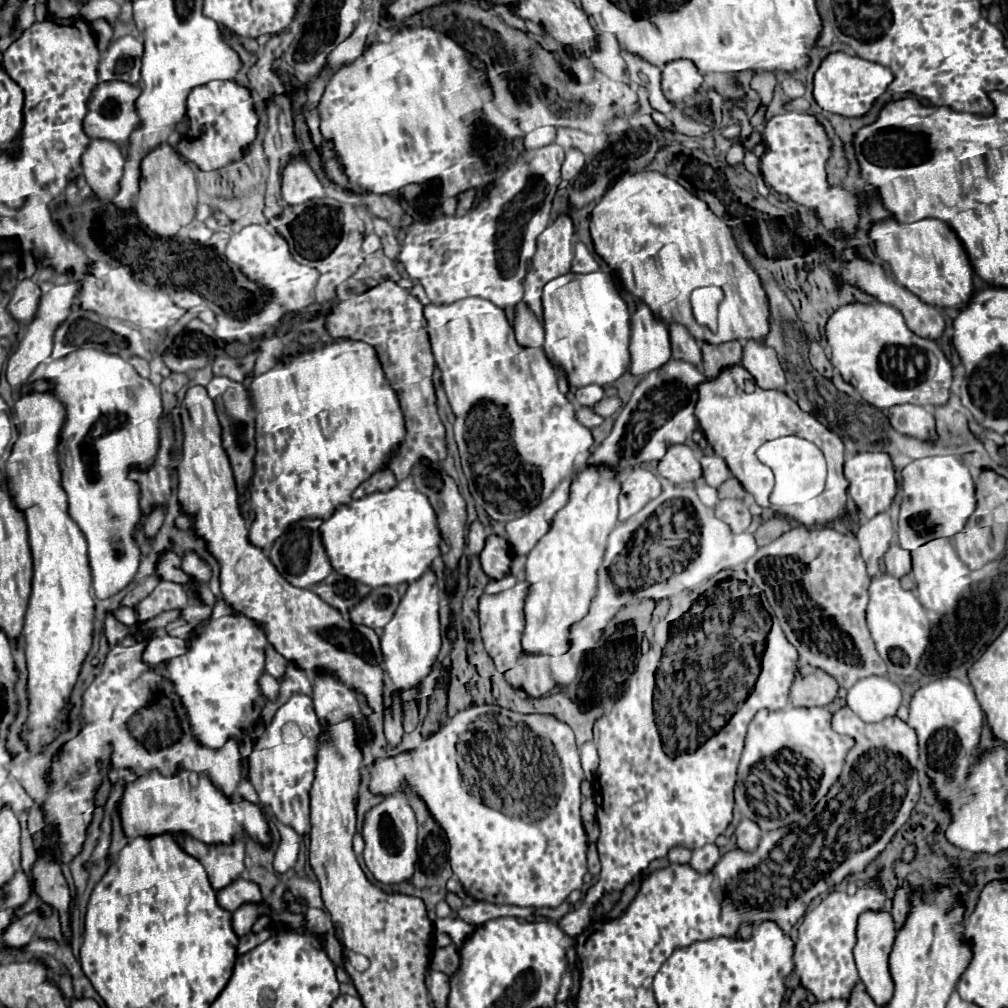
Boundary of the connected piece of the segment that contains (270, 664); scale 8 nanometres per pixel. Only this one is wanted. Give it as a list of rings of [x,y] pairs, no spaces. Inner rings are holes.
[[[268,646],[268,652],[266,652],[266,672],[270,676],[274,676],[278,682],[282,682],[284,678],[284,672],[286,672],[286,660],[284,656],[280,656],[272,646]]]

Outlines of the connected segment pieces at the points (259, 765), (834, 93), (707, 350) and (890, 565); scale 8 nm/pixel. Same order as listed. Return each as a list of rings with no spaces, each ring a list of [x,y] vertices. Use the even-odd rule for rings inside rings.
[[[292,696],[284,706],[278,708],[264,734],[254,744],[248,758],[250,782],[256,788],[260,802],[266,804],[278,822],[292,826],[298,834],[310,832],[308,820],[308,792],[314,782],[316,752],[320,748],[320,722],[316,718],[310,696]]]
[[[830,52],[814,72],[812,94],[818,106],[826,112],[834,112],[840,116],[862,116],[872,108],[872,102],[886,90],[892,80],[892,72],[882,64],[858,56],[848,56],[846,52]]]
[[[730,340],[724,344],[702,344],[702,366],[706,378],[718,376],[718,372],[726,366],[740,364],[742,360],[742,344],[738,340]]]
[[[892,544],[888,552],[884,554],[884,564],[886,564],[888,574],[902,578],[904,574],[910,572],[910,552],[900,548],[898,544]]]

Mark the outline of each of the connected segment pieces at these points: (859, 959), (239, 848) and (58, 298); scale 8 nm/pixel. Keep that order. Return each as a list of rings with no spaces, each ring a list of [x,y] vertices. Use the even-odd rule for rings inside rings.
[[[866,910],[858,918],[856,926],[856,946],[854,946],[854,960],[858,968],[860,980],[866,984],[868,994],[878,1006],[884,1006],[894,992],[892,978],[888,976],[888,952],[892,950],[892,940],[896,938],[896,922],[890,912],[882,910]]]
[[[184,836],[182,848],[190,856],[194,856],[196,860],[202,862],[214,890],[228,886],[244,870],[244,842],[242,842],[242,838],[226,845],[205,844],[192,836]]]
[[[70,280],[68,284],[62,284],[62,286],[54,286],[50,292],[46,292],[40,300],[40,308],[38,308],[38,314],[34,318],[34,322],[30,324],[30,328],[26,328],[24,332],[24,338],[18,346],[18,350],[8,358],[8,366],[6,366],[6,380],[12,388],[18,388],[20,384],[24,384],[24,380],[30,378],[30,374],[34,372],[34,368],[38,364],[42,364],[44,360],[50,358],[50,352],[52,352],[52,336],[54,336],[54,330],[66,320],[68,312],[70,312],[70,304],[72,300],[78,296],[78,284],[74,280]]]

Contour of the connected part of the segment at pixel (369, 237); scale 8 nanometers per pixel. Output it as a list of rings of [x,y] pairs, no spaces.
[[[374,232],[366,234],[366,236],[364,236],[364,242],[362,242],[362,252],[372,254],[372,252],[376,252],[378,248],[380,248],[380,238],[378,238]]]

